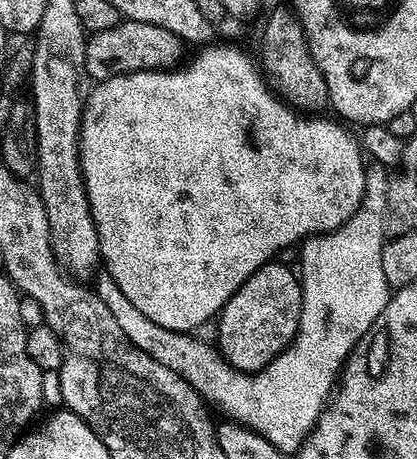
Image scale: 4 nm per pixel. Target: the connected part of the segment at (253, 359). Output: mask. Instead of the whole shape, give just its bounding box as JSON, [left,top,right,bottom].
[216,260,301,373]

